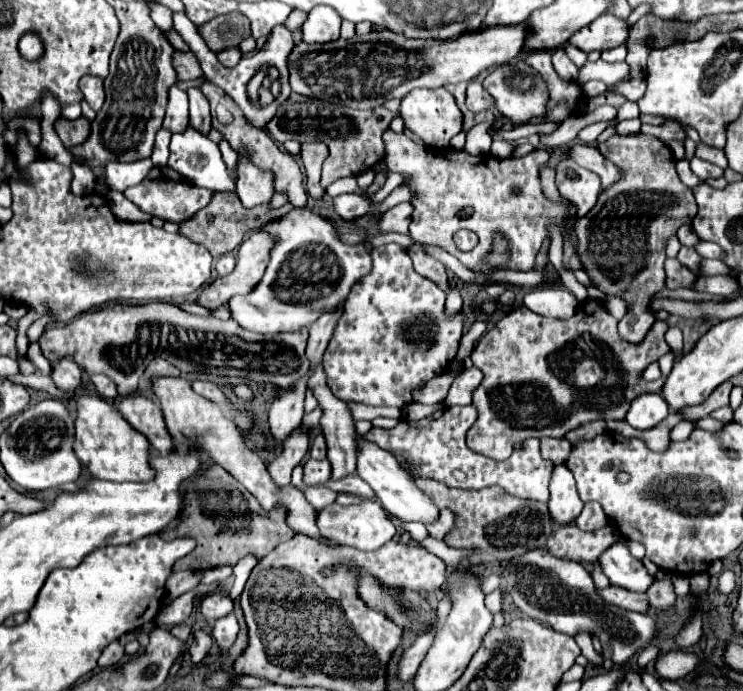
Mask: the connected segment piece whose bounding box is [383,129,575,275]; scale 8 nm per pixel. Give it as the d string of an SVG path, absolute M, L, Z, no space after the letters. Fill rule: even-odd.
M391 129L383 135L385 141L385 163L391 171L409 175L409 187L411 191L417 193L415 199L411 199L415 211L413 211L413 219L409 225L409 235L417 241L417 243L433 243L437 247L443 247L445 251L449 251L451 255L455 255L467 269L471 269L473 273L483 273L483 275L491 275L495 269L491 269L489 263L485 263L485 255L491 249L491 237L493 231L501 231L507 239L509 239L509 249L511 249L511 259L503 269L513 269L513 271L531 271L535 265L535 255L541 247L541 241L545 237L549 237L547 233L547 225L549 223L557 223L561 225L563 233L565 233L565 219L567 213L575 215L575 209L567 211L565 205L561 203L553 203L549 199L543 197L541 187L539 187L539 167L543 167L549 161L549 153L543 147L537 147L535 151L531 151L525 157L519 159L497 159L493 155L469 155L463 149L431 149L425 145L417 145L413 143L407 135L395 135L391 133ZM459 229L471 229L479 235L479 243L473 251L459 251L453 243L453 235Z

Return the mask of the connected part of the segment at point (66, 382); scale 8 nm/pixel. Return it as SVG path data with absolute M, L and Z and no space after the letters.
M61 359L53 365L53 373L51 379L55 381L55 385L67 393L73 393L79 385L81 385L81 375L83 371L79 369L79 365L75 365L75 361L71 359Z

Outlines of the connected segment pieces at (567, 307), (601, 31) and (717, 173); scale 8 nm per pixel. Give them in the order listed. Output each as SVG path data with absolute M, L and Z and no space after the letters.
M537 287L533 291L529 291L523 297L523 305L539 315L547 315L553 319L567 319L575 315L575 305L579 301L575 299L575 295L571 291L567 291L565 287Z
M603 15L603 17L597 17L591 25L585 25L583 29L575 31L567 43L575 45L587 55L593 51L601 53L605 49L623 45L627 39L627 29L629 29L627 21L611 15Z
M693 157L693 159L691 159L691 169L693 169L693 173L695 173L701 181L705 181L707 177L721 177L721 175L723 175L723 169L721 169L721 167L717 167L717 165L709 163L709 161L703 161L703 159L699 159L699 157Z

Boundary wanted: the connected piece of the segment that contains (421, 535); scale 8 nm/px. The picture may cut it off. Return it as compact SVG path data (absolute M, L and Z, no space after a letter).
M403 523L403 529L413 537L413 539L417 539L417 541L421 541L421 539L427 539L427 529L425 529L425 525L421 525L421 523Z

